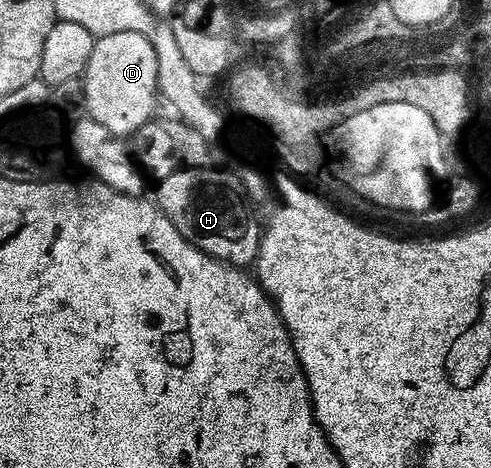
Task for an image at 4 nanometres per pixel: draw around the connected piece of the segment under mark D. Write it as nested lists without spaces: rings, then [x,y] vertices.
[[[123,31],[103,36],[98,43],[98,63],[106,101],[106,123],[116,133],[140,131],[156,115],[160,103],[162,60],[151,40],[142,33]]]

